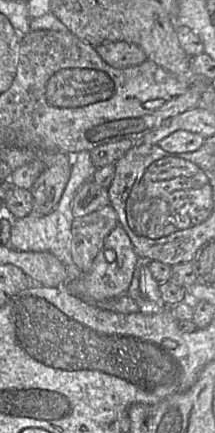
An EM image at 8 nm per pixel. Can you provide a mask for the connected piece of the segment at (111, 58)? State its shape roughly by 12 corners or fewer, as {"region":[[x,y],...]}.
{"region":[[108,42],[95,47],[114,68],[147,61],[143,50],[130,42]]}

